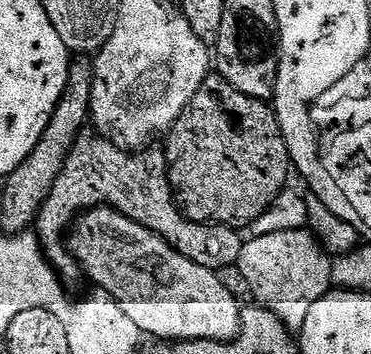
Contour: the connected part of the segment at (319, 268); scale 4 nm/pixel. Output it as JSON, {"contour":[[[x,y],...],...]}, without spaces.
{"contour":[[[302,229],[249,237],[240,253],[238,271],[249,292],[256,297],[253,299],[277,314],[289,330],[298,332],[306,324],[310,308],[314,308],[316,301],[333,289],[332,264],[333,259],[320,243],[307,229]]]}

